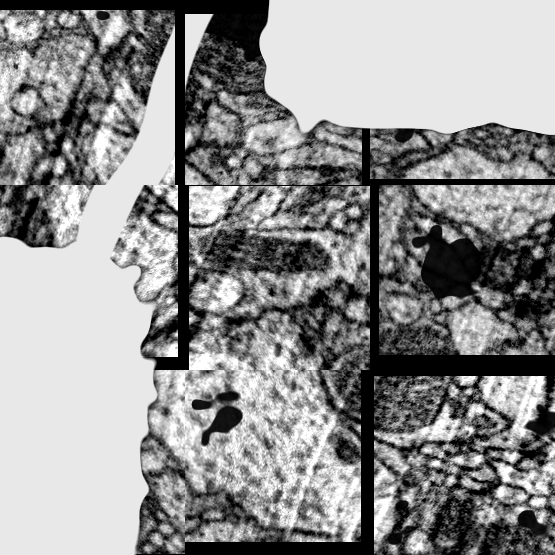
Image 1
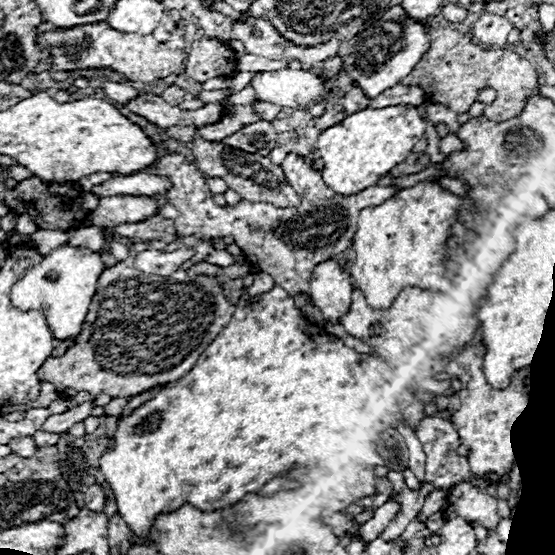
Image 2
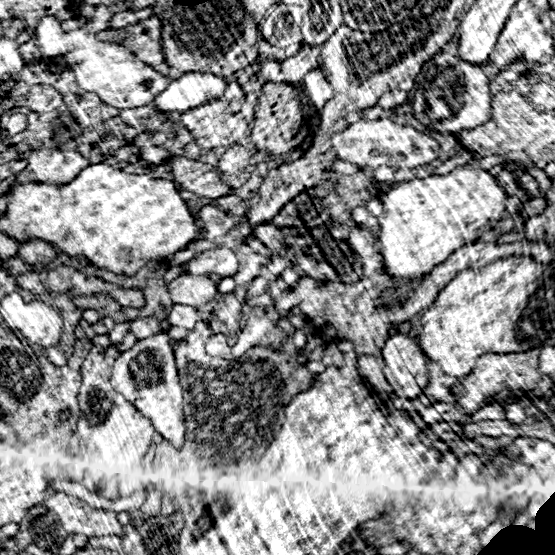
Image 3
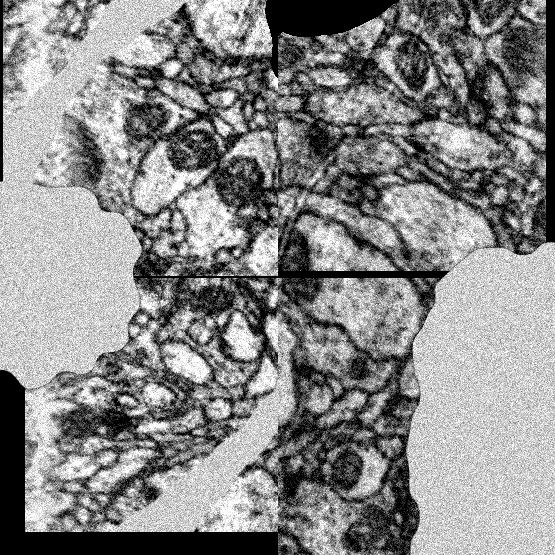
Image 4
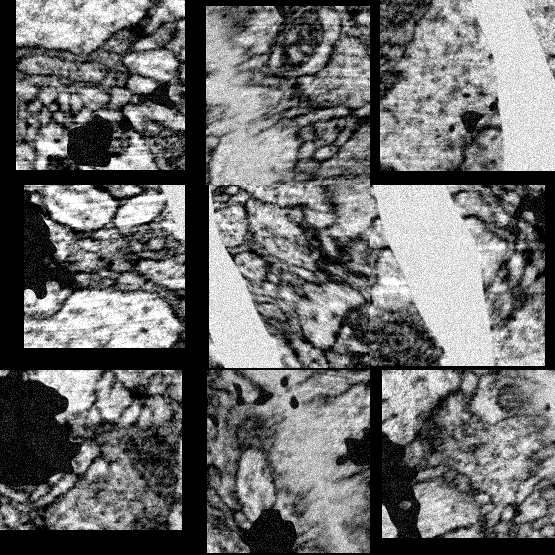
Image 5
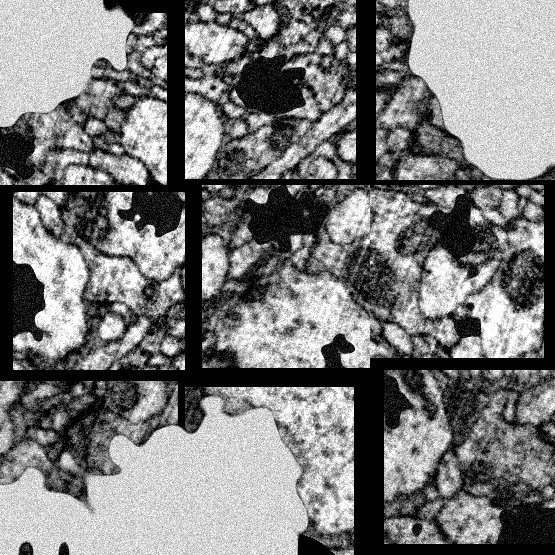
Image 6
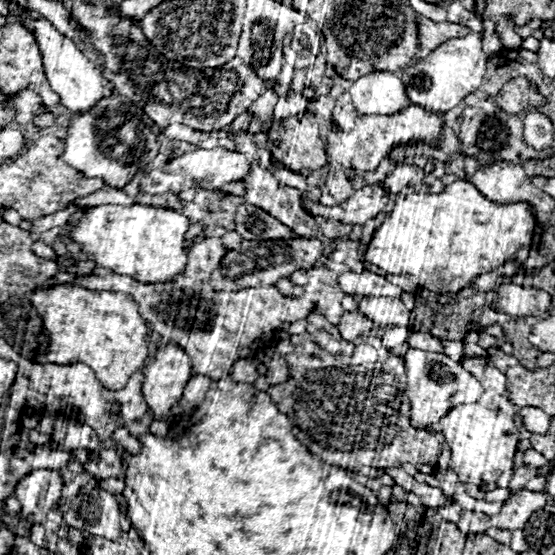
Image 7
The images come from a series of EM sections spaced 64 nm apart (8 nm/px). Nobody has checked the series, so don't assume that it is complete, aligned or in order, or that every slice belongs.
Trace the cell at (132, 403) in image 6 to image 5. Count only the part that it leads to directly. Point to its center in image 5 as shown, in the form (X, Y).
(496, 399)

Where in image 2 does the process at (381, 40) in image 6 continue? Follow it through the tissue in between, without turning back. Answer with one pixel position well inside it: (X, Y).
(173, 96)

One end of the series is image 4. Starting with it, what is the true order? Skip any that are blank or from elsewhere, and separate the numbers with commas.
4, 6, 5, 3, 7, 2, 1

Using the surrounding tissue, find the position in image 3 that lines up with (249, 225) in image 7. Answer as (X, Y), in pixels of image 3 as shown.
(318, 209)

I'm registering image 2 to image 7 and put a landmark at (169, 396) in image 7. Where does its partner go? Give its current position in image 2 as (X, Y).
(325, 310)

